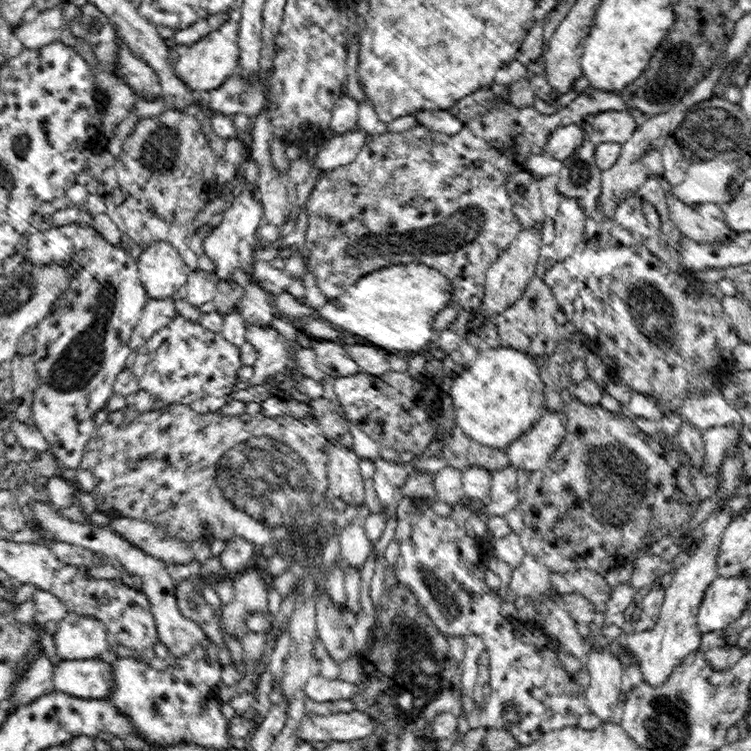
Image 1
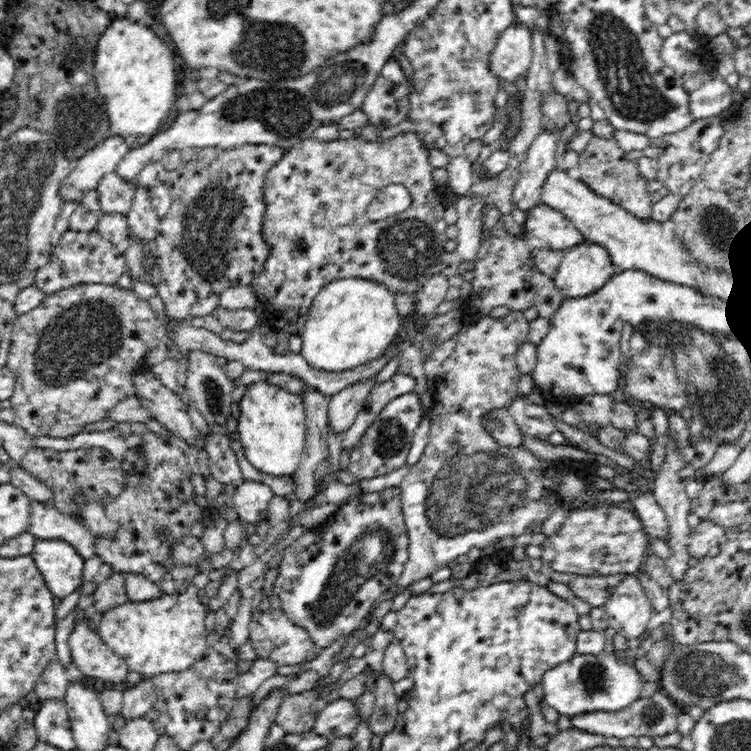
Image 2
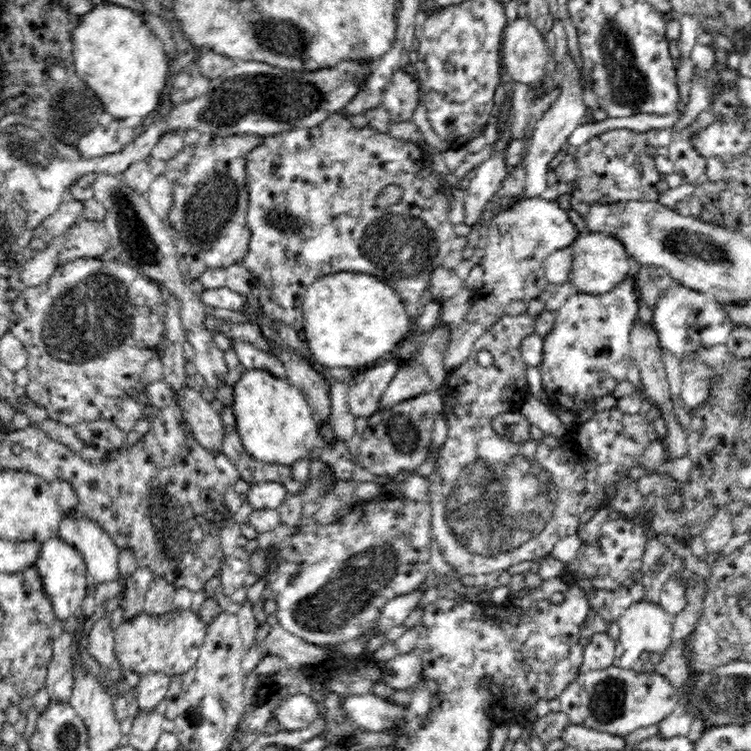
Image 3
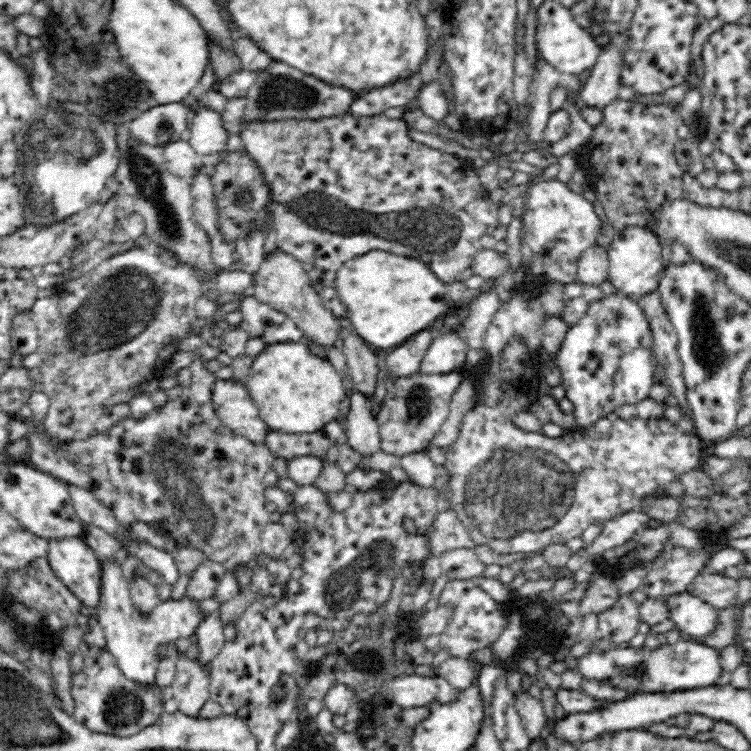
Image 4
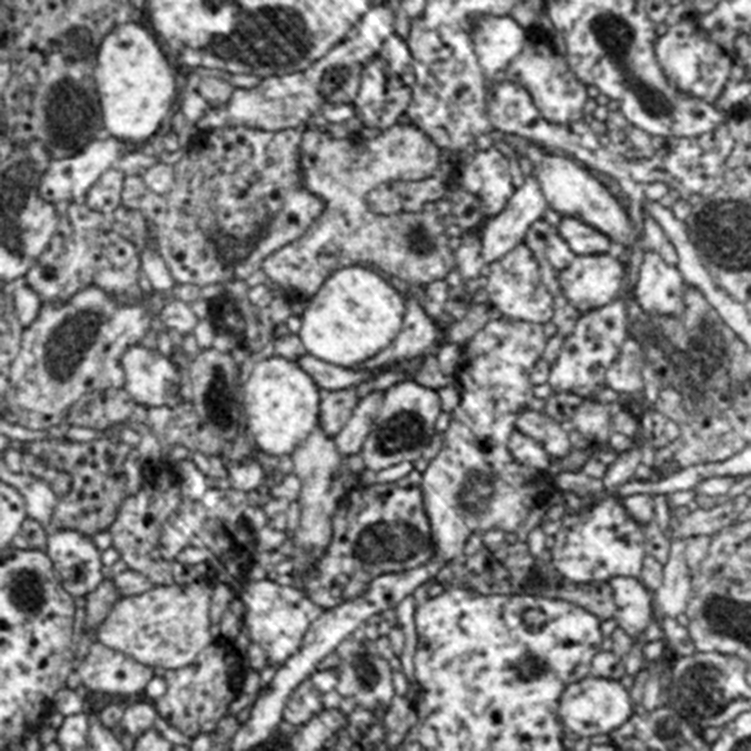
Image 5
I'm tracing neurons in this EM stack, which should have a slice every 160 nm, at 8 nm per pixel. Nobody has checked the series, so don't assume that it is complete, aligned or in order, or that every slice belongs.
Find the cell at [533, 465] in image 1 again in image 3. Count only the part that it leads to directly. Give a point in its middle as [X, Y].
[205, 423]

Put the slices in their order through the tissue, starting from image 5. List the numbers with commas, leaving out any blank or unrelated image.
5, 2, 3, 4, 1

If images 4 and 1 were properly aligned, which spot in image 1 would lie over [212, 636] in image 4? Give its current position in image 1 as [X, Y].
[578, 655]

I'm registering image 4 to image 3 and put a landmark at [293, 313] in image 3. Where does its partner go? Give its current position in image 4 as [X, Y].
[328, 289]

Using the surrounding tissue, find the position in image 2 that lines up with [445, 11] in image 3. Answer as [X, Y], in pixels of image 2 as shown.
[439, 13]

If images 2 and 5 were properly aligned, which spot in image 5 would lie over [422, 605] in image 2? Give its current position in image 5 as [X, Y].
[431, 606]

